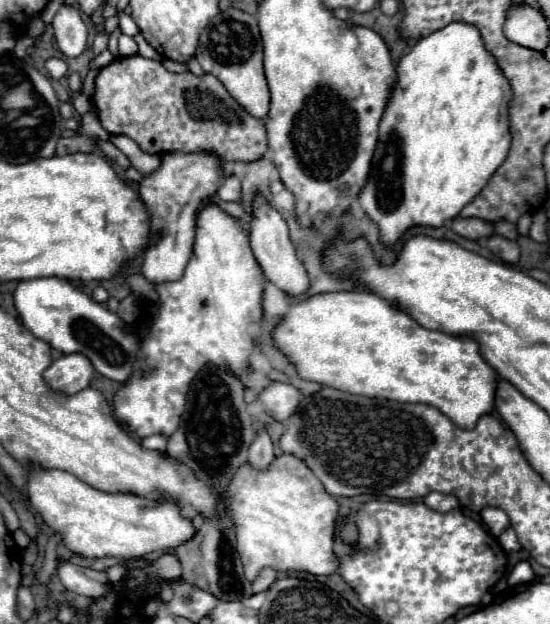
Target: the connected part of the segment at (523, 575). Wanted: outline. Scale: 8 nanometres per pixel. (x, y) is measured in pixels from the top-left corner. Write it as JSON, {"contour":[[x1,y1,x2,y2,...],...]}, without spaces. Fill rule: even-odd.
{"contour":[[518,562,518,564,514,566,514,570,512,570,512,574,508,576,508,584,510,584,510,586,518,586,518,584,530,582,532,578,534,578,534,572,532,572,530,564,528,564,528,562]]}

